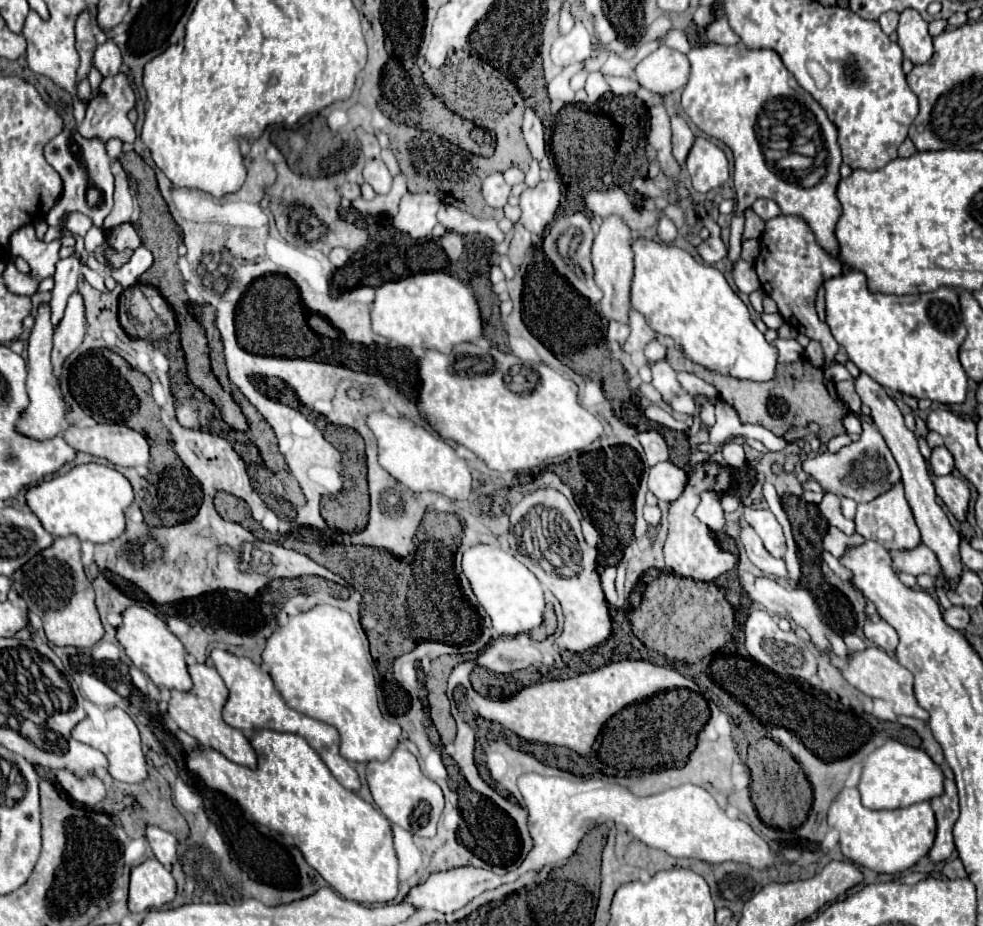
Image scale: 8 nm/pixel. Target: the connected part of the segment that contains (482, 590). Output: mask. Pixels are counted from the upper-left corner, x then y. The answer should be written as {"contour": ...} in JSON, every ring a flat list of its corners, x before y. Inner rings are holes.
{"contour":[[477,545,467,549,465,553,457,550,454,557,454,567,458,575,462,590,468,601,477,607,479,603,485,607,489,617,493,619,493,627,499,637,513,637,519,633,529,633,531,629,539,627,543,623,543,613,545,613,545,593,537,577,511,553,491,547,491,545],[463,554,463,571,461,569,461,558]]}

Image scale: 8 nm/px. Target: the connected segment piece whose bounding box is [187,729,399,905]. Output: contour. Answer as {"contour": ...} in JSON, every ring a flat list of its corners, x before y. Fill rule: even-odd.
{"contour":[[263,729,253,735,251,743,259,757,259,765,255,771,235,765,221,753,205,747,201,747,199,751,191,751,187,755,187,765,201,779,201,783,235,799,243,811,249,811,249,815,257,823,273,831,291,835,307,863,315,867,315,871,345,899,365,905,383,905,395,899,399,891,399,863,393,849,391,821,381,815,373,805,363,801,357,793,345,789,303,737]]}

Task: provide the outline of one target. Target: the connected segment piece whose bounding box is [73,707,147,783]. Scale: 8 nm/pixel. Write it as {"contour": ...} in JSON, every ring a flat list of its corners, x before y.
{"contour":[[107,709,101,717,83,719,75,731,73,737,93,749,99,749,109,759,109,773,113,779,123,783,141,783,147,779,147,761,141,749,141,735,135,725,135,721,123,711,123,709]]}

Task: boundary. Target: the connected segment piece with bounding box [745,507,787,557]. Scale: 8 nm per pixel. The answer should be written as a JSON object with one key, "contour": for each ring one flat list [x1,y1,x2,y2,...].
{"contour":[[747,507,745,509,745,521,757,531,757,535,761,537,765,549,773,557,783,557,785,555,787,543,785,543,783,527,779,525,779,521,775,519,775,515,769,509]]}

